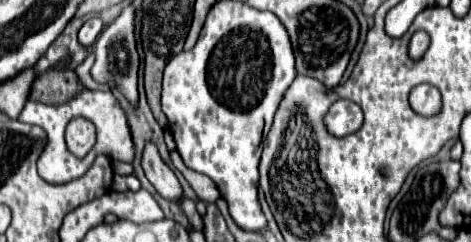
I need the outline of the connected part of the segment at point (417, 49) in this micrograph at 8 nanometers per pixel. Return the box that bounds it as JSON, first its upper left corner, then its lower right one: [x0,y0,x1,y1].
[408,32,429,60]

